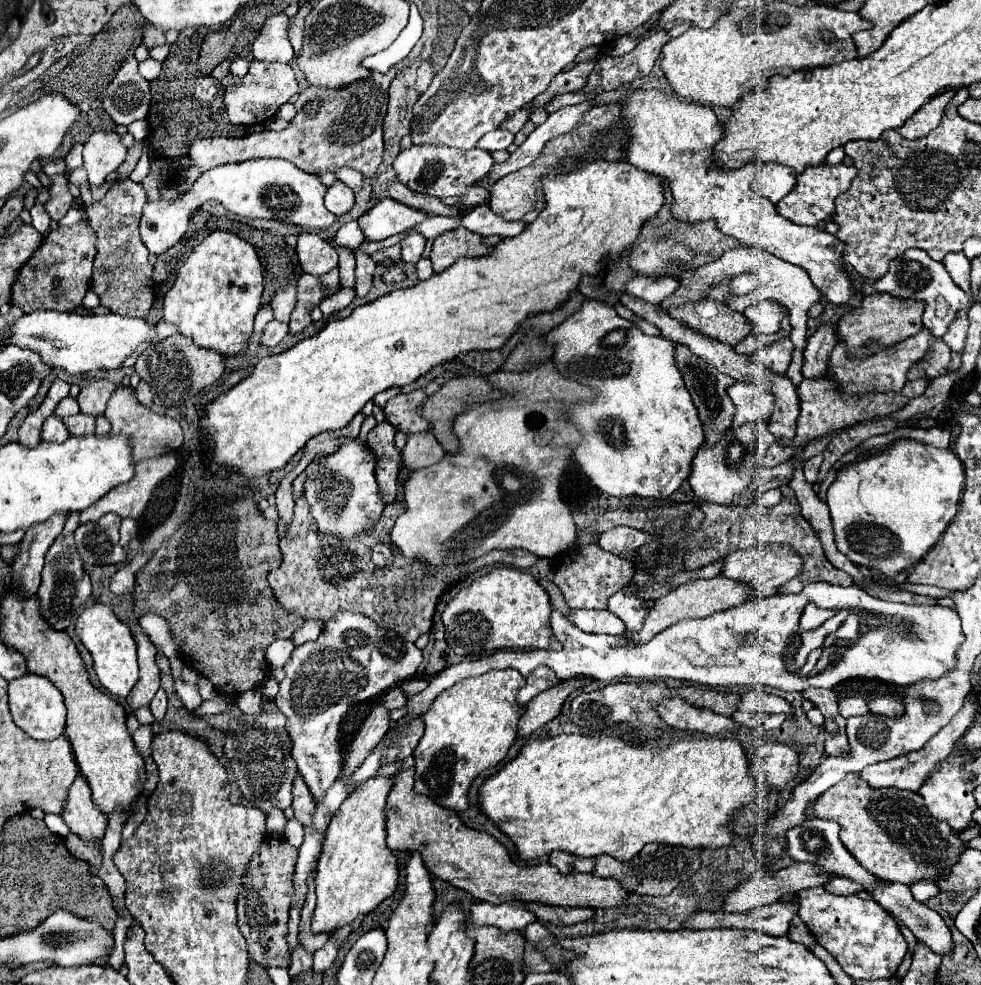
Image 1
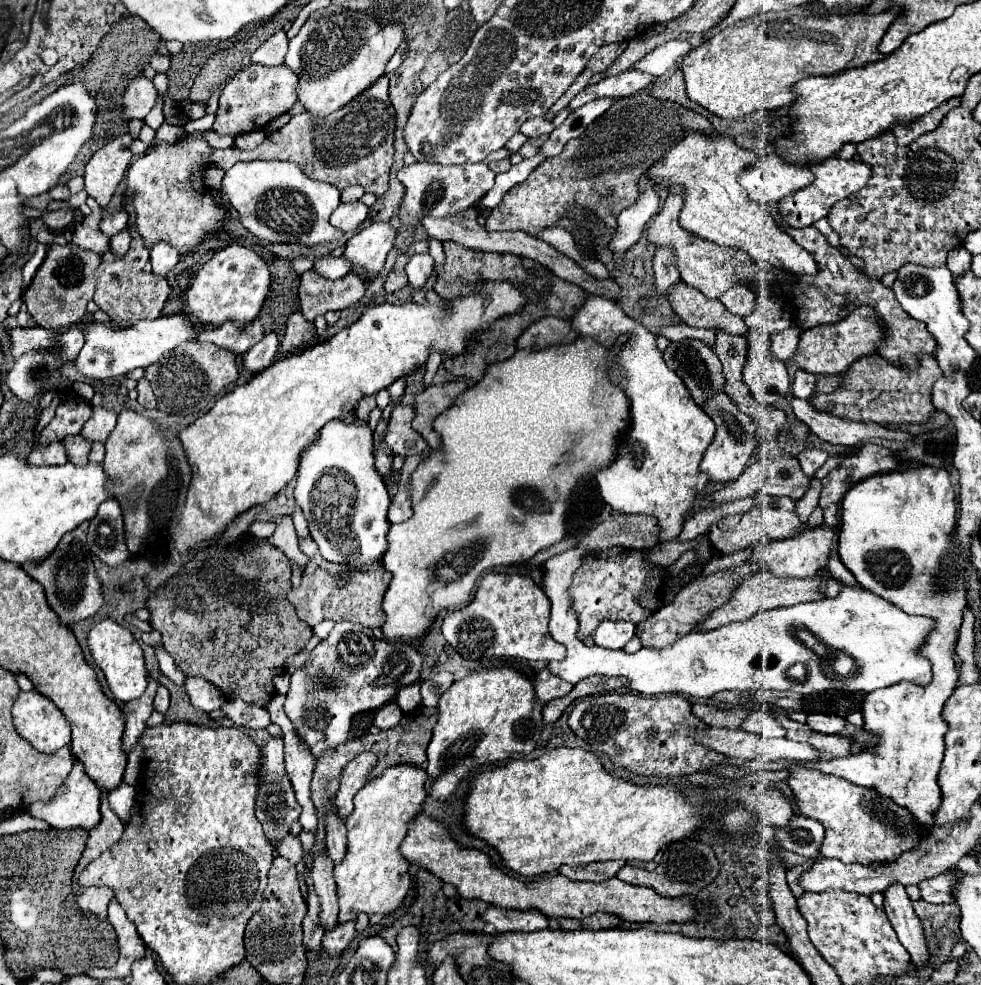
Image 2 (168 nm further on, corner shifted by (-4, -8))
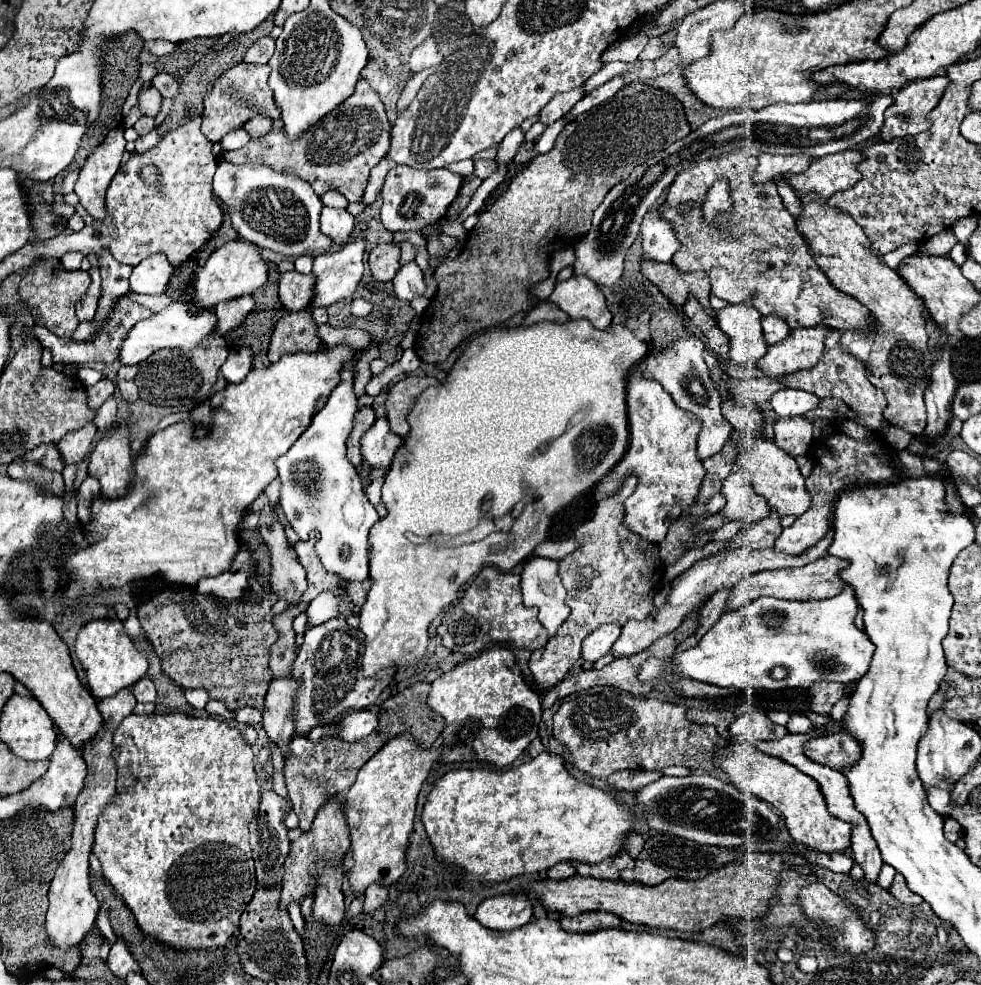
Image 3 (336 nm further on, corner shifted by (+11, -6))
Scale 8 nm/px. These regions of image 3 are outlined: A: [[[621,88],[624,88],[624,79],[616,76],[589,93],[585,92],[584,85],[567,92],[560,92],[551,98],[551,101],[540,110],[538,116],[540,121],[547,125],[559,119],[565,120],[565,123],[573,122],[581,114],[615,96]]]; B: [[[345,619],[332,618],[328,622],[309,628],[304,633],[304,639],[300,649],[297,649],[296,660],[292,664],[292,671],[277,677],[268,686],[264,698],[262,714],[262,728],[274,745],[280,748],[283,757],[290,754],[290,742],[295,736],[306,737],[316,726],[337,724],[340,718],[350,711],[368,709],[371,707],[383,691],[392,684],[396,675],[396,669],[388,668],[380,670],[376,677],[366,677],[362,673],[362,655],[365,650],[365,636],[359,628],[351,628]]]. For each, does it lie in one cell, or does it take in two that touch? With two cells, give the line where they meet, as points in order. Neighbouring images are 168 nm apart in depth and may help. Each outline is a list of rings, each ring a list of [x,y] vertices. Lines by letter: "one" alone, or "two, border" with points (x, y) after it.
A: two, border (586, 93), (568, 110), (563, 118)
B: two, border (291, 672), (290, 677), (297, 686), (293, 701), (293, 724), (296, 731)

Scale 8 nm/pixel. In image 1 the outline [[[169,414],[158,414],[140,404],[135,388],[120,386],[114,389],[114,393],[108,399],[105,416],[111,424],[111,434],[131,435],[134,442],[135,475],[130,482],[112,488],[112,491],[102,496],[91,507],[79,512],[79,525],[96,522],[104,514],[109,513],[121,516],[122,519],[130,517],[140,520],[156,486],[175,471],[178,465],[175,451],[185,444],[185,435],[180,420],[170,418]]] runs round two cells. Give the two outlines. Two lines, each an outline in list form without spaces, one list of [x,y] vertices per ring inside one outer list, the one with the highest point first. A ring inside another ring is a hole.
[[[120,386],[114,389],[114,393],[108,399],[105,416],[111,424],[111,434],[131,435],[134,442],[134,462],[145,458],[161,456],[170,451],[176,451],[185,444],[185,435],[180,420],[170,418],[170,413],[164,415],[153,412],[147,406],[143,406],[138,401],[135,388],[130,386]]]
[[[170,451],[170,453],[161,456],[139,460],[139,462],[135,463],[135,475],[130,482],[112,488],[112,491],[102,496],[102,498],[92,504],[91,507],[79,512],[79,525],[96,522],[100,520],[104,514],[109,513],[121,516],[122,519],[130,517],[140,520],[156,486],[175,471],[176,465],[178,465],[178,460],[175,451]]]

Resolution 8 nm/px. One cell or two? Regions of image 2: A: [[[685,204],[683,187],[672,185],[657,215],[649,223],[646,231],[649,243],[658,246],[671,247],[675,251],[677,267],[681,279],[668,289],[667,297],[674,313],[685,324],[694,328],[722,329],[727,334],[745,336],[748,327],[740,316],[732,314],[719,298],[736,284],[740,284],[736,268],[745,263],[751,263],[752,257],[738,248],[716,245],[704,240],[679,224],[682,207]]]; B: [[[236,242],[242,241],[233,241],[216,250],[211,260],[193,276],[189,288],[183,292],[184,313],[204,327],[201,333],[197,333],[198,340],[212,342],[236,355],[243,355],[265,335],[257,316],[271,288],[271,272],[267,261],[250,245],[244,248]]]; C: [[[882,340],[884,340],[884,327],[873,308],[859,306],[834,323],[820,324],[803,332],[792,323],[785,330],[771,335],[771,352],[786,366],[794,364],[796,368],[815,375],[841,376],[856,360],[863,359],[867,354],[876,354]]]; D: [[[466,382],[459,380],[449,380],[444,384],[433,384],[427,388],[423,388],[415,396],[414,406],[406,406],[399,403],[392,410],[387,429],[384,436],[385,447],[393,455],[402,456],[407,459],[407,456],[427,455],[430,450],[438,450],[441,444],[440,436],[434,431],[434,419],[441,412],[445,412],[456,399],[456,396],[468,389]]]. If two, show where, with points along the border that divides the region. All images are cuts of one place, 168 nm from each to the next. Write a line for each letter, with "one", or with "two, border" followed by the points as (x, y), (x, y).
A: two, border (681, 279), (699, 289), (706, 296), (718, 299)
B: two, border (257, 317), (244, 325), (237, 326), (228, 320), (218, 327), (206, 326), (204, 328)
C: two, border (801, 332), (797, 348), (785, 363)
D: two, border (413, 406), (414, 414), (411, 419), (411, 427), (426, 442), (430, 449)

